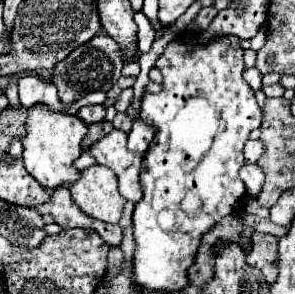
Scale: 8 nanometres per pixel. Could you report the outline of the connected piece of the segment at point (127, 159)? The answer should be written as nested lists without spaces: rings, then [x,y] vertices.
[[[114,129],[110,135],[94,143],[90,147],[90,153],[96,157],[98,165],[106,165],[118,175],[118,187],[122,197],[134,203],[142,199],[140,171],[142,171],[144,153],[128,151],[126,135],[122,131]]]

